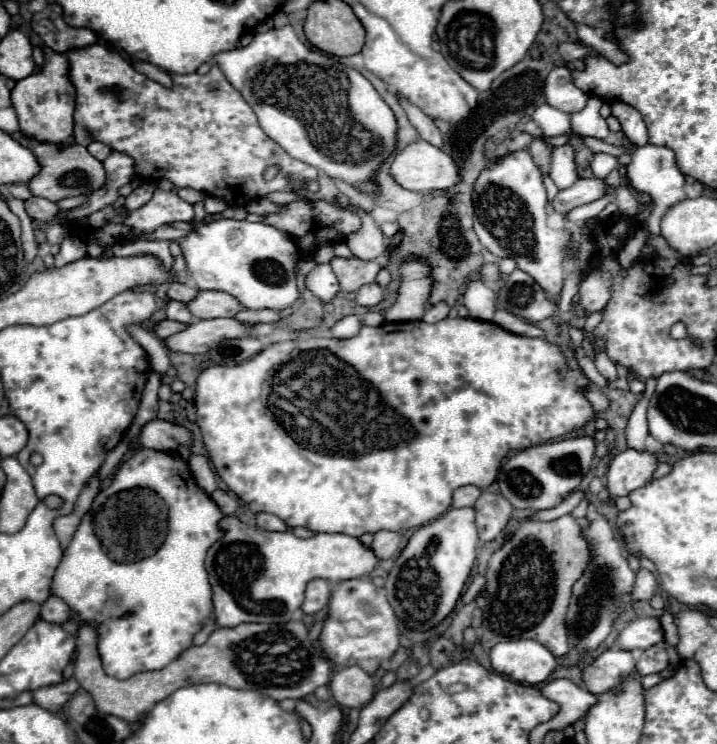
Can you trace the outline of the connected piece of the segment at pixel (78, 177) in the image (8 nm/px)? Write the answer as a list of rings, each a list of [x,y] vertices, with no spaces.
[[[13,132],[11,134],[15,140],[19,140],[23,146],[31,148],[33,154],[37,156],[37,162],[41,166],[39,174],[35,174],[35,178],[31,178],[31,182],[27,182],[31,194],[47,198],[51,202],[59,202],[61,198],[67,196],[81,196],[87,194],[91,190],[97,190],[105,184],[105,170],[103,164],[99,160],[95,160],[85,146],[79,144],[49,144],[49,142],[35,142],[35,138],[27,138],[23,132]]]

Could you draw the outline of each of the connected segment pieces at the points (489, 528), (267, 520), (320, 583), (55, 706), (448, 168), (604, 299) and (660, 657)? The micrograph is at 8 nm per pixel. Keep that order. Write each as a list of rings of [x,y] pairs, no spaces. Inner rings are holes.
[[[483,492],[473,508],[477,514],[475,524],[481,542],[493,542],[495,538],[499,538],[515,510],[511,508],[511,502],[507,502],[507,498],[493,492]]]
[[[259,514],[257,516],[257,526],[263,528],[263,530],[277,530],[277,532],[287,530],[287,524],[281,518],[277,518],[275,514]]]
[[[313,580],[307,586],[305,602],[301,608],[305,614],[317,614],[329,604],[329,598],[331,598],[331,584],[327,580]]]
[[[75,678],[63,680],[63,682],[53,684],[53,686],[43,686],[43,688],[33,692],[33,702],[41,704],[49,712],[57,712],[67,704],[67,700],[75,694],[77,688],[79,688],[79,684]]]
[[[417,140],[417,142],[405,146],[403,150],[397,150],[393,154],[393,162],[391,162],[389,172],[399,186],[403,186],[405,190],[415,190],[415,192],[429,192],[429,190],[437,190],[437,188],[447,190],[459,182],[457,162],[449,154],[445,154],[443,150],[431,146],[423,140]]]
[[[595,270],[587,274],[581,280],[579,294],[581,294],[581,304],[577,306],[579,314],[583,312],[593,314],[597,310],[603,310],[611,298],[611,272]]]
[[[655,644],[647,650],[643,650],[639,662],[637,662],[637,674],[639,676],[647,676],[647,674],[655,674],[661,672],[669,666],[669,656],[663,648],[663,644]]]

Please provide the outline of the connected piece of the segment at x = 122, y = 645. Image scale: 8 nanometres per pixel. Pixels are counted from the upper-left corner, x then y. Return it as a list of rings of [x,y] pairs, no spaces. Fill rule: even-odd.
[[[137,450],[119,466],[113,482],[99,490],[93,508],[63,554],[51,592],[71,606],[73,618],[97,622],[99,654],[109,676],[123,680],[137,672],[161,670],[191,646],[193,636],[213,610],[203,562],[211,544],[223,536],[217,526],[221,518],[217,504],[195,484],[189,466],[169,452]],[[179,468],[187,468],[187,478],[179,474]]]

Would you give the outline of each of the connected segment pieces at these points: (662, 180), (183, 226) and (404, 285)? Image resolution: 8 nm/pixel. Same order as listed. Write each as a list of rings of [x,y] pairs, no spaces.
[[[645,144],[645,146],[639,146],[633,154],[631,154],[631,164],[627,166],[627,176],[631,180],[631,186],[639,192],[645,192],[649,194],[653,200],[655,200],[655,210],[651,214],[651,218],[647,220],[647,226],[649,226],[649,234],[651,236],[657,236],[659,234],[659,228],[655,228],[655,224],[659,226],[661,222],[661,216],[667,212],[669,206],[685,200],[685,192],[683,192],[683,186],[685,186],[685,176],[679,172],[677,168],[677,162],[675,162],[675,154],[673,150],[669,148],[661,148],[661,146],[655,146],[655,144]]]
[[[175,222],[175,224],[159,226],[159,228],[157,228],[153,234],[149,234],[147,238],[153,238],[153,240],[179,240],[179,238],[187,236],[191,230],[193,230],[191,222]]]
[[[409,260],[401,266],[401,286],[397,302],[387,310],[387,322],[421,320],[431,292],[431,270],[425,260]]]

